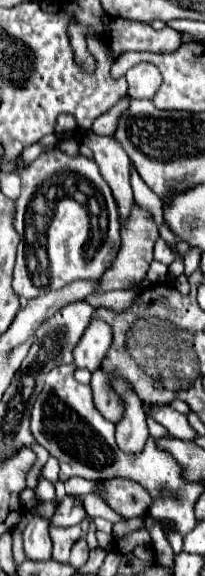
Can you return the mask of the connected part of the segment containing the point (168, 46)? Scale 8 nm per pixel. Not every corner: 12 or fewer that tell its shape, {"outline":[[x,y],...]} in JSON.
{"outline":[[110,22],[114,56],[176,52],[180,34],[142,22]]}

